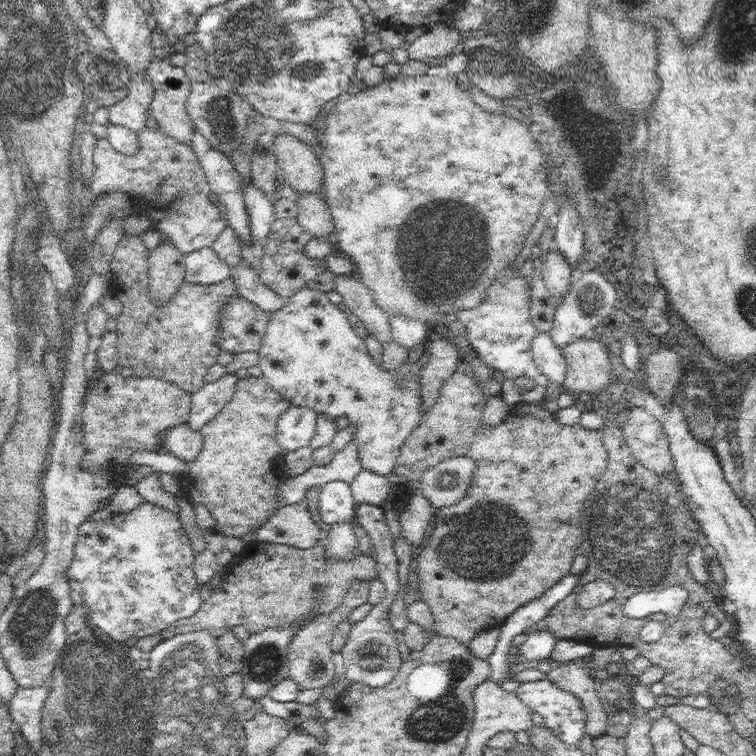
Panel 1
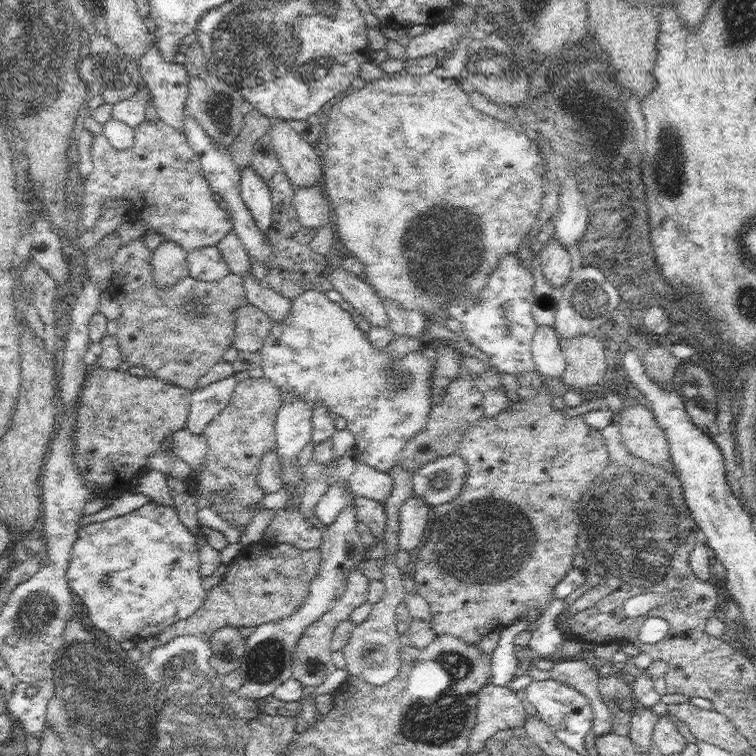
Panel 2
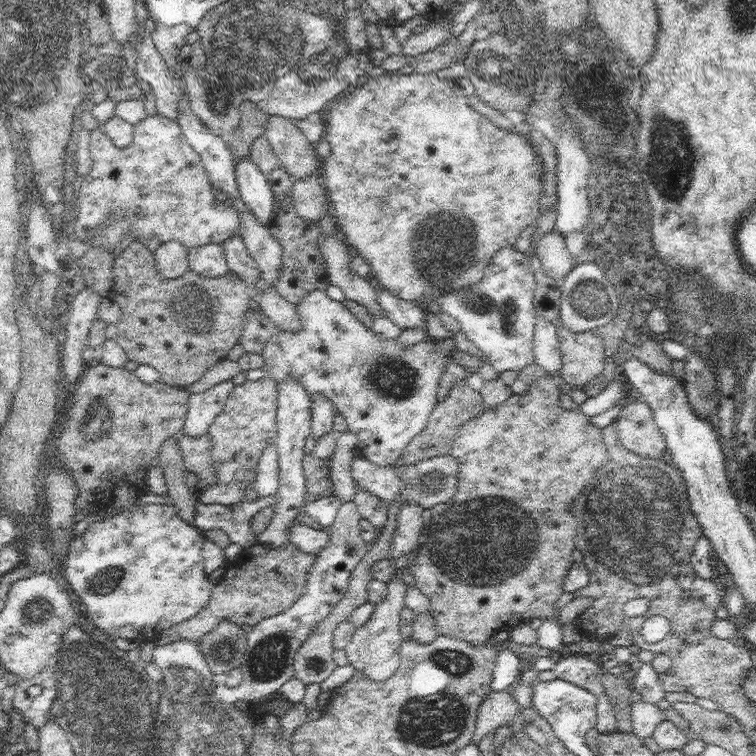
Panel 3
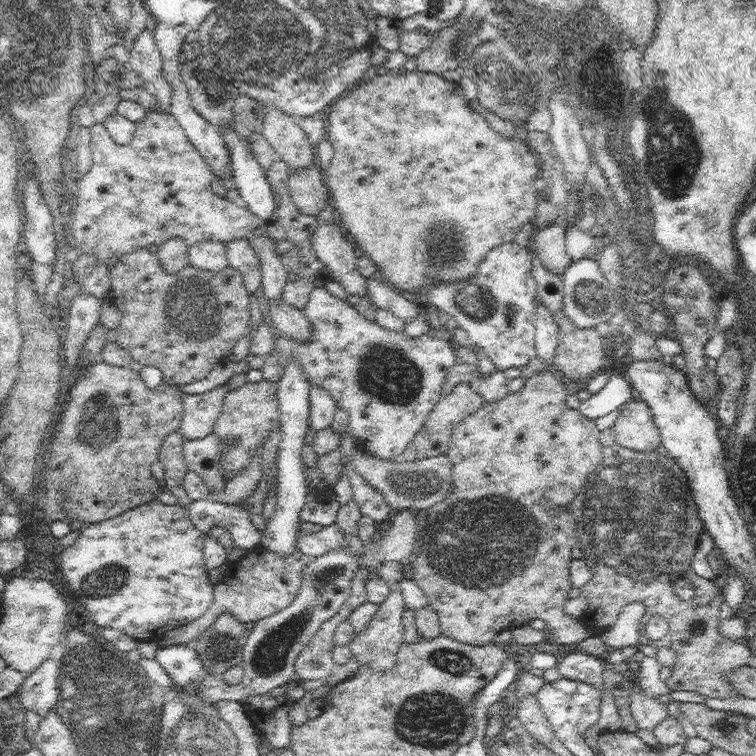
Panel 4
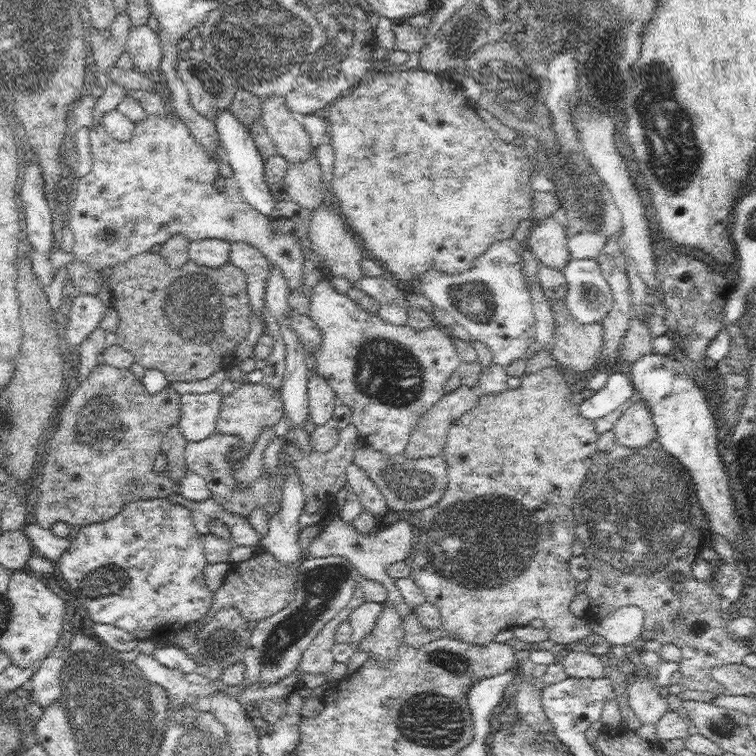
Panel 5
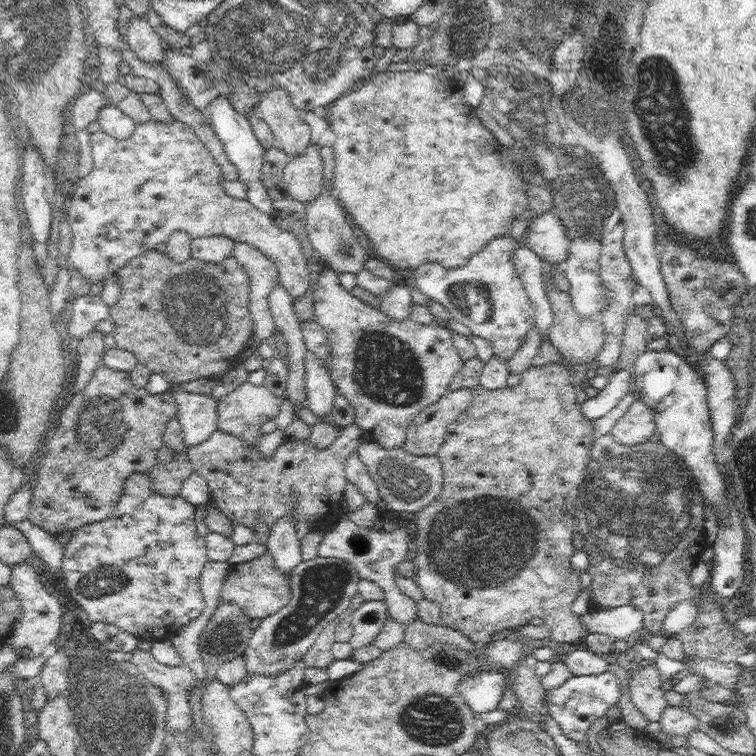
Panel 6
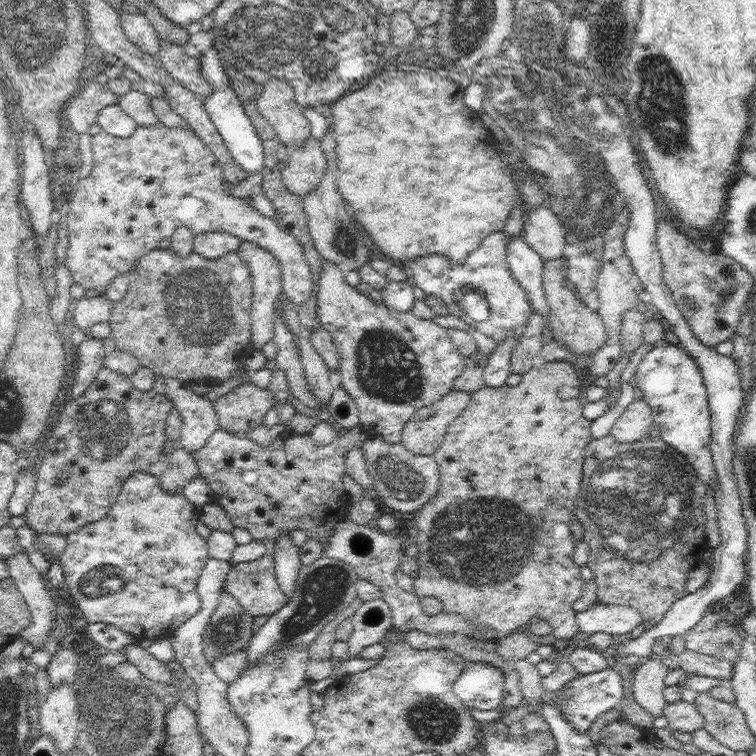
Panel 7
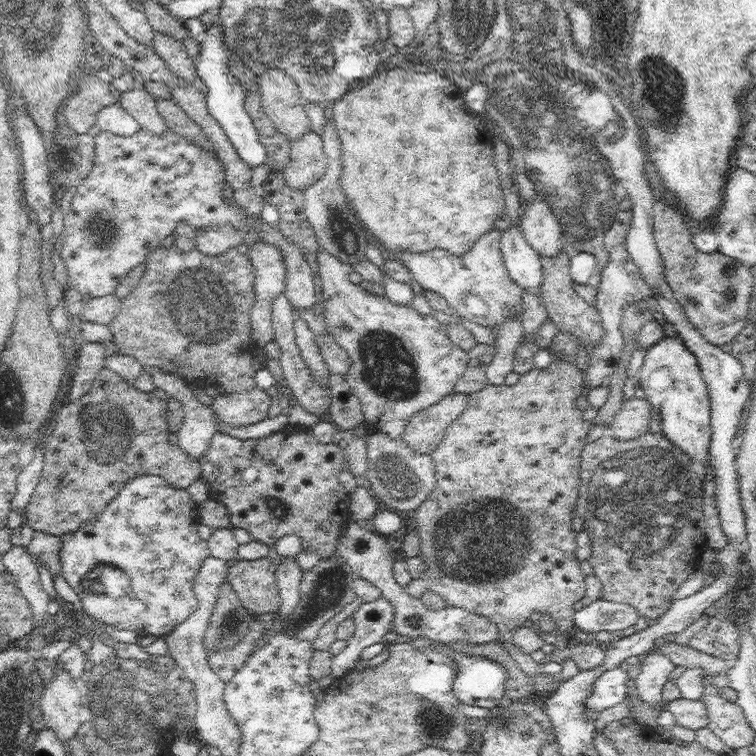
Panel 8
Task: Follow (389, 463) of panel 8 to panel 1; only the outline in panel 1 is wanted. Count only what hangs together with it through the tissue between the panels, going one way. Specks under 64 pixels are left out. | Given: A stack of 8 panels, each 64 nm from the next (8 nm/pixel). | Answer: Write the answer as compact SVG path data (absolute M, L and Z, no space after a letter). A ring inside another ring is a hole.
M468 456L450 457L422 474L418 490L437 509L452 506L468 492L476 463ZM362 468L362 471L356 475L356 479L350 484L350 488L356 506L361 502L382 506L390 491L390 483L386 476Z

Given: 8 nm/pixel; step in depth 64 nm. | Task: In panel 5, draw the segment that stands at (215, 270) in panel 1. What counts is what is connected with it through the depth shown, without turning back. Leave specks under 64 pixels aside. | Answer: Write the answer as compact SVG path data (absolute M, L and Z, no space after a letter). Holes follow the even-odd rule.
M222 238L189 241L189 260L210 268L220 268L229 262L231 243Z

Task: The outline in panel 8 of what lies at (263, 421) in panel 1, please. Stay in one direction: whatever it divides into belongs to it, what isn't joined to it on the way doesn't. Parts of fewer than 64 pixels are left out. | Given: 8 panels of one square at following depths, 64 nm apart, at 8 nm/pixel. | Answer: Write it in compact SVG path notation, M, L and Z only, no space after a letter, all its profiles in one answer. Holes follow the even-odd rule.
M259 387L238 392L220 393L210 408L228 426L250 426L266 419L273 405L272 398Z

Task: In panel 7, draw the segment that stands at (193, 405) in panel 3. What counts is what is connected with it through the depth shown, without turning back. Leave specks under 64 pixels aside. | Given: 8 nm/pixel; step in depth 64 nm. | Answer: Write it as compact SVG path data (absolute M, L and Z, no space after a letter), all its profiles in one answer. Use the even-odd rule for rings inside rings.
M166 377L163 380L165 395L182 416L182 447L193 454L220 428L213 402L198 395L192 388L184 386L184 382L178 379Z

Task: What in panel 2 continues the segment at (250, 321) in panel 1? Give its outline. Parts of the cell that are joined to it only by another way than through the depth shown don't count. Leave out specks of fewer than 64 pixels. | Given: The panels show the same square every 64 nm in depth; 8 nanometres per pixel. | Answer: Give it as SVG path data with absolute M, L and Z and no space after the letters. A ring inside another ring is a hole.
M248 302L235 310L235 320L232 347L238 352L260 352L274 326L271 316Z

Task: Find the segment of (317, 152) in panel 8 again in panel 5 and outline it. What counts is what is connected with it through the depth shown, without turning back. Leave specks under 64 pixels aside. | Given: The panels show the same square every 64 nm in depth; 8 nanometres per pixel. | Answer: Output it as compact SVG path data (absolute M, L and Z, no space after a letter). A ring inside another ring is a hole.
M315 150L306 162L289 163L284 182L292 200L305 209L312 212L323 204L324 183L322 183L322 170Z

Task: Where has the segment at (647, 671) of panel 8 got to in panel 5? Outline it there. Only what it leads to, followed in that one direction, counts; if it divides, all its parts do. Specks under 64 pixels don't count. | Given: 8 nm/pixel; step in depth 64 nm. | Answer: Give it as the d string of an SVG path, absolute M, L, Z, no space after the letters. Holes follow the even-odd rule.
M633 672L633 680L628 686L627 691L629 694L629 705L632 710L636 713L636 716L640 719L640 723L643 724L656 724L662 716L668 711L668 704L666 699L660 697L658 685L655 683L655 677L642 672Z

